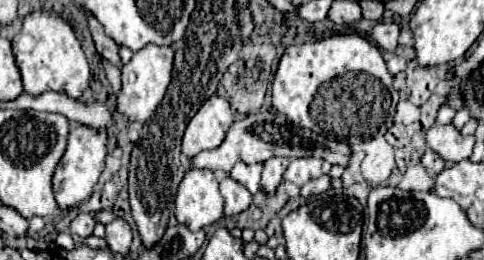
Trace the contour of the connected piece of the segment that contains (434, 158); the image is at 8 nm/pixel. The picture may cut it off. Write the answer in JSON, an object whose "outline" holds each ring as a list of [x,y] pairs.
{"outline":[[[427,150],[427,152],[423,154],[421,162],[425,164],[427,172],[431,172],[431,174],[435,174],[435,176],[437,176],[439,172],[443,172],[443,168],[447,168],[447,162],[445,162],[437,152],[431,152],[431,150]]]}

